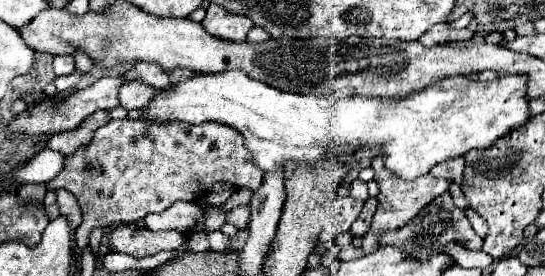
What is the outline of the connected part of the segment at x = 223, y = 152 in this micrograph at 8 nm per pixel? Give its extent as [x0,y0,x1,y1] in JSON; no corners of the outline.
[46,120,262,250]

